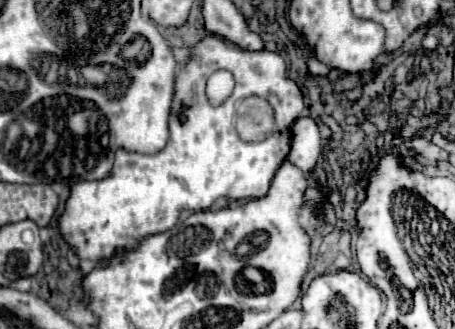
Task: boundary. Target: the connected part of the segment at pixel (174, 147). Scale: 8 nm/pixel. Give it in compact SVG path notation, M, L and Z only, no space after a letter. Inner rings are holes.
M216 35L204 37L198 45L190 49L190 53L192 55L188 59L188 65L176 79L176 97L173 97L173 109L171 109L168 122L169 129L172 131L168 145L154 155L140 155L140 153L130 153L130 151L120 149L116 153L116 161L114 161L114 169L110 177L102 181L80 181L72 187L72 195L66 203L66 211L60 217L60 231L70 243L70 247L78 253L80 259L100 263L118 253L132 251L138 247L138 239L172 229L178 223L180 211L184 209L204 211L220 197L234 199L234 201L264 197L268 193L272 177L276 175L280 165L286 161L286 155L290 151L290 141L292 141L292 125L300 117L304 109L304 101L302 101L302 95L300 95L302 91L298 89L296 81L292 81L286 75L284 59L272 51L250 53L240 47L232 47L226 41L222 41L222 37L216 37ZM218 69L230 71L236 79L236 87L224 105L212 107L208 99L204 97L204 87L206 87L208 77ZM248 95L258 95L258 97L268 99L276 113L276 133L270 139L264 139L260 143L240 141L234 127L234 117L232 117L234 99L242 99Z

